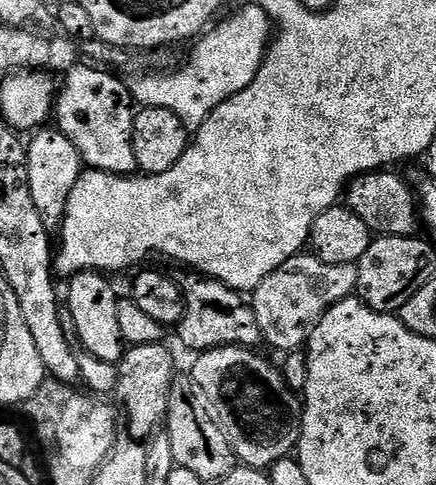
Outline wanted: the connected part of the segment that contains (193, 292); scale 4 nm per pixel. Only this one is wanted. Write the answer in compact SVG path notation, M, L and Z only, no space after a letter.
M192 278L196 280L183 281L182 299L184 302L184 318L178 325L180 340L188 348L193 348L193 353L209 352L212 348L230 348L233 346L253 346L260 344L262 337L256 316L251 307L246 303L245 297L235 288L225 288L219 283L207 278Z

